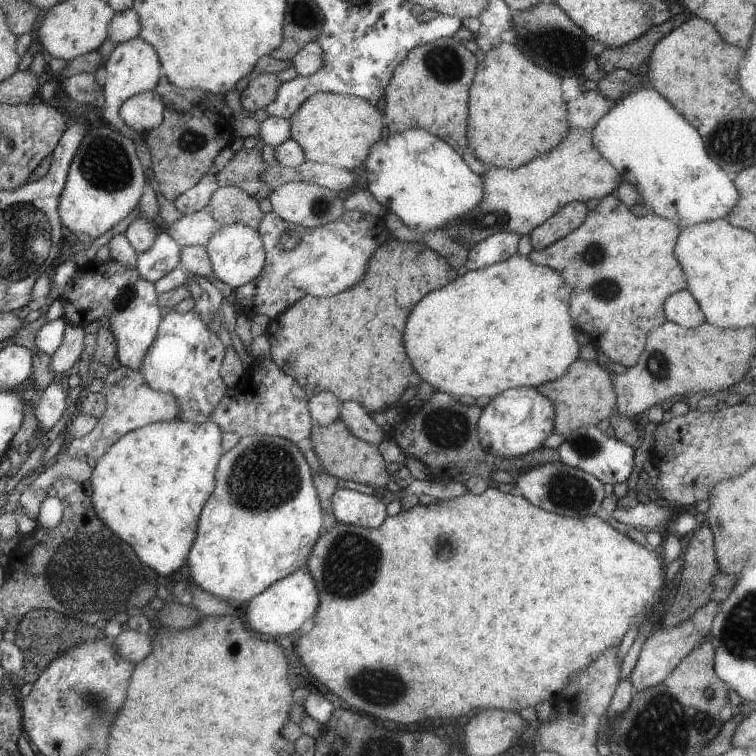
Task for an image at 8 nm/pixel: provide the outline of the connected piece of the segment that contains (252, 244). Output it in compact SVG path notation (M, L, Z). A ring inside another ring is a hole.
M234 223L221 226L204 244L211 260L215 277L234 289L254 281L265 268L265 245L258 230L251 226Z

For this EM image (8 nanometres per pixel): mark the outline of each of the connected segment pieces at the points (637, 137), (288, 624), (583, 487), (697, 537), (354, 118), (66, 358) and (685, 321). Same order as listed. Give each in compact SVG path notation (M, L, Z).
M645 84L617 101L614 108L597 122L594 144L599 153L619 170L624 181L640 191L649 212L670 219L682 228L726 218L741 198L736 183L708 156L698 130L652 86Z
M304 566L281 578L280 581L274 582L268 589L250 600L247 607L247 621L250 622L252 629L266 636L286 636L294 632L297 636L302 623L315 616L320 602L318 582Z
M560 460L525 472L514 487L518 494L544 510L550 510L557 515L580 518L595 514L601 508L604 485L594 475L578 467L568 466Z
M704 526L684 538L684 543L685 546L680 557L682 562L680 578L682 578L682 581L675 596L675 601L668 609L662 622L666 629L677 627L680 623L687 621L698 609L708 605L714 598L714 576L718 574L719 566L713 530Z
M331 92L313 94L290 120L291 138L300 144L308 161L351 171L366 162L373 146L382 139L385 126L381 106L354 95Z
M67 323L60 348L51 355L51 361L46 364L46 373L49 377L60 376L70 370L84 350L84 327Z
M682 289L667 299L665 314L667 320L689 329L696 329L707 322L705 311L688 289Z

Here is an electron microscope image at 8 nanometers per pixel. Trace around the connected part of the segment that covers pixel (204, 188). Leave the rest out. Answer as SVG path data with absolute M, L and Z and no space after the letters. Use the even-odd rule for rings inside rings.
M211 167L205 176L198 181L197 185L186 190L180 197L173 200L174 206L181 210L183 214L194 213L208 208L212 193L218 190L217 169Z

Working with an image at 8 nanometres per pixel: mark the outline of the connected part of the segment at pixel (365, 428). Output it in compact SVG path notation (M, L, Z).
M344 402L341 406L340 418L358 438L373 442L375 445L379 445L384 440L386 431L370 417L370 413L362 404Z

